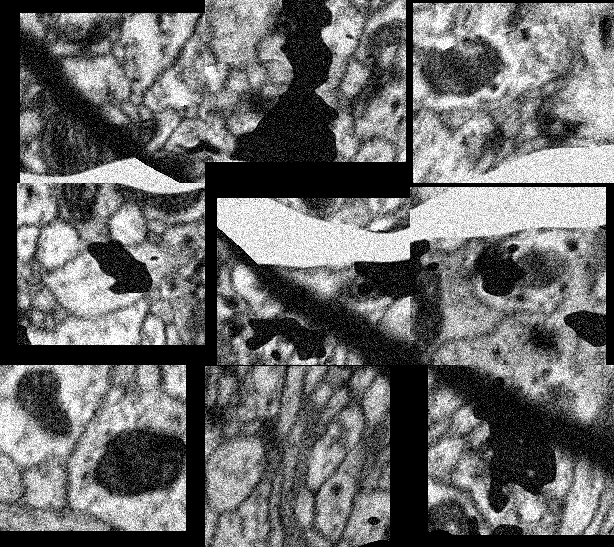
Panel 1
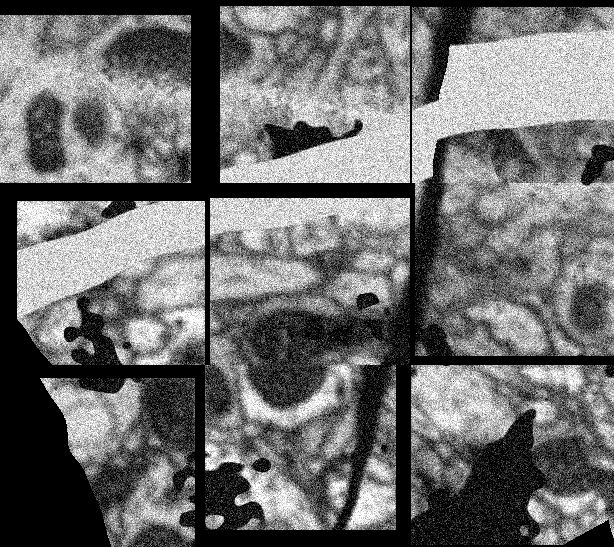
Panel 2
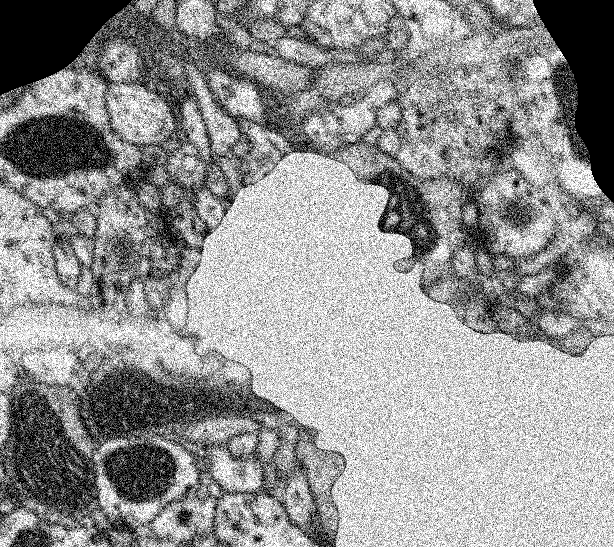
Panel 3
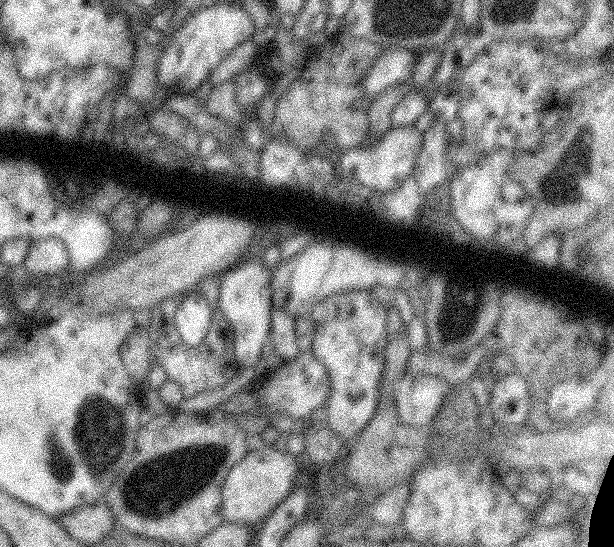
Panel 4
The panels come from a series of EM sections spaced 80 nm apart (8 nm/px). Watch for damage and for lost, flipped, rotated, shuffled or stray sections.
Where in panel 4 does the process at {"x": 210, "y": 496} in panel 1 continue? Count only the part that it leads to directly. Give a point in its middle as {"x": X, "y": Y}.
{"x": 255, "y": 487}

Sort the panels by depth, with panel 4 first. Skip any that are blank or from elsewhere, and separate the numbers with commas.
4, 2, 3, 1

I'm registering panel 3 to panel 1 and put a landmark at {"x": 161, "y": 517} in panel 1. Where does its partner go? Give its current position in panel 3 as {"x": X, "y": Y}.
{"x": 44, "y": 91}

